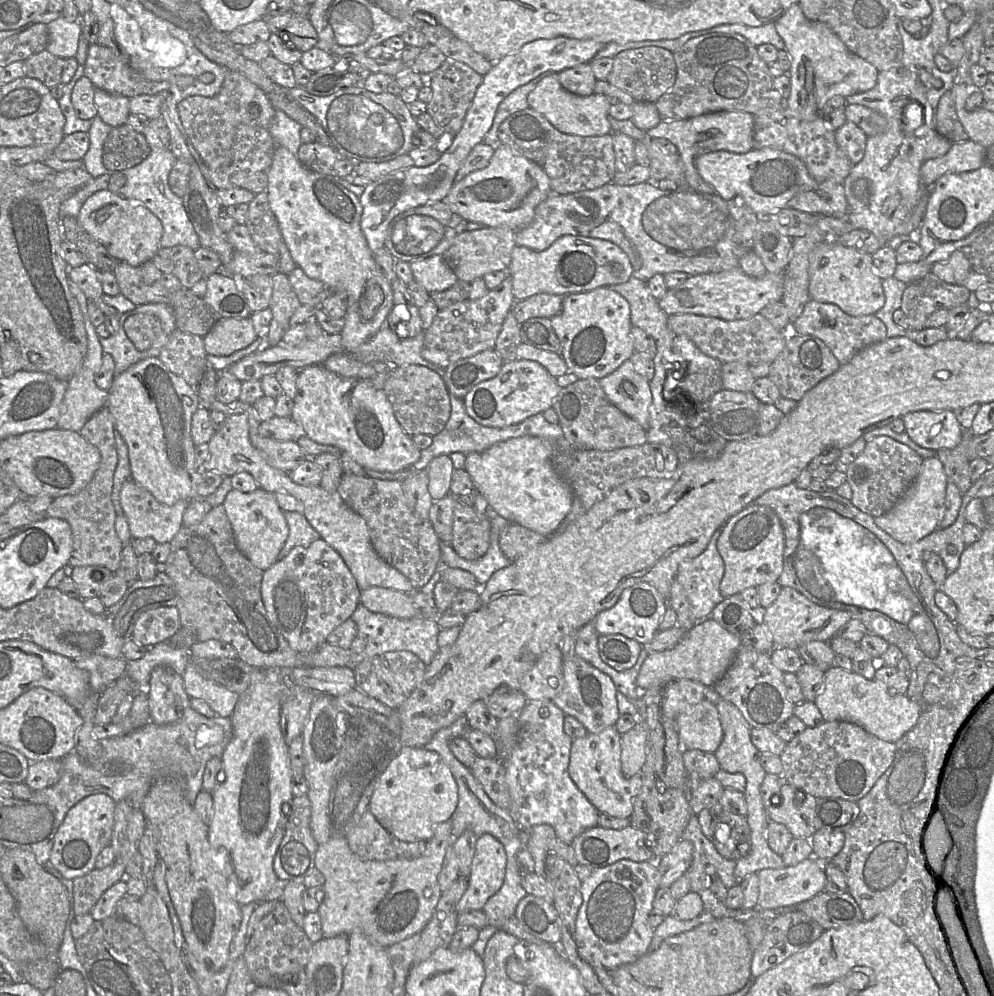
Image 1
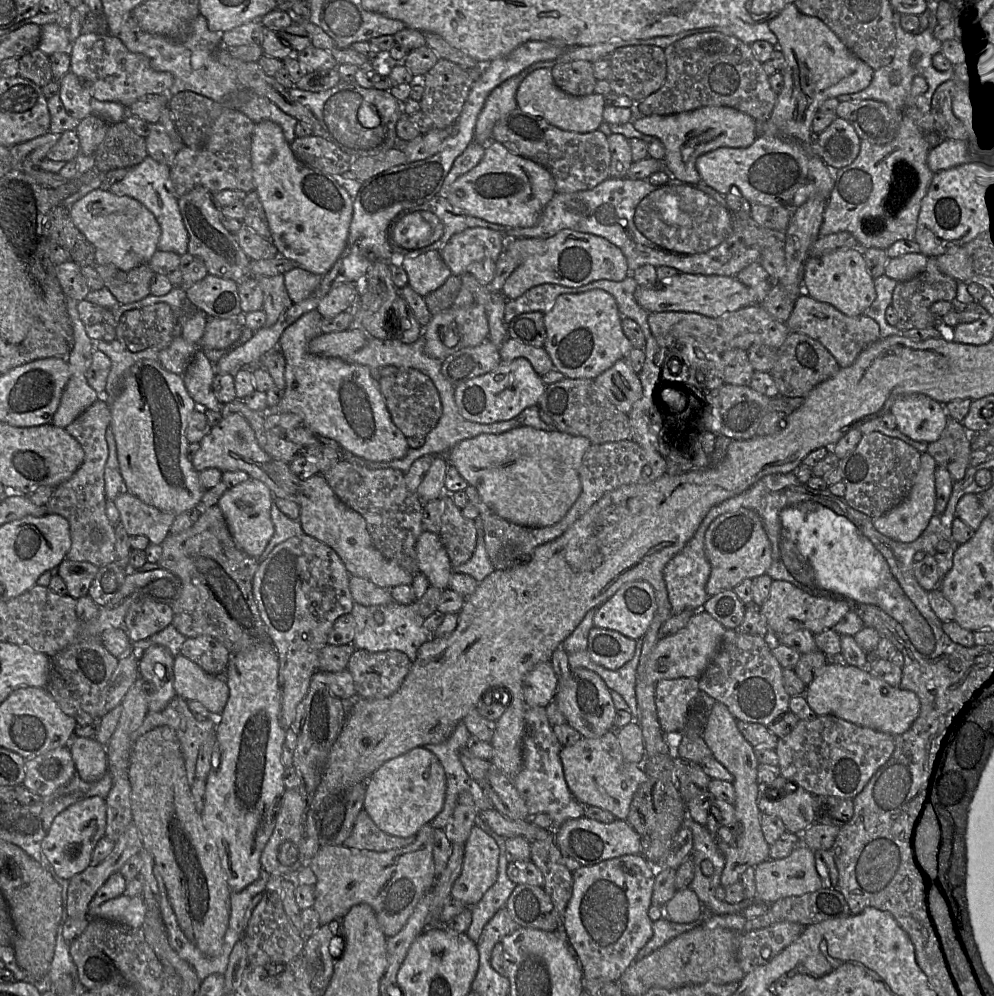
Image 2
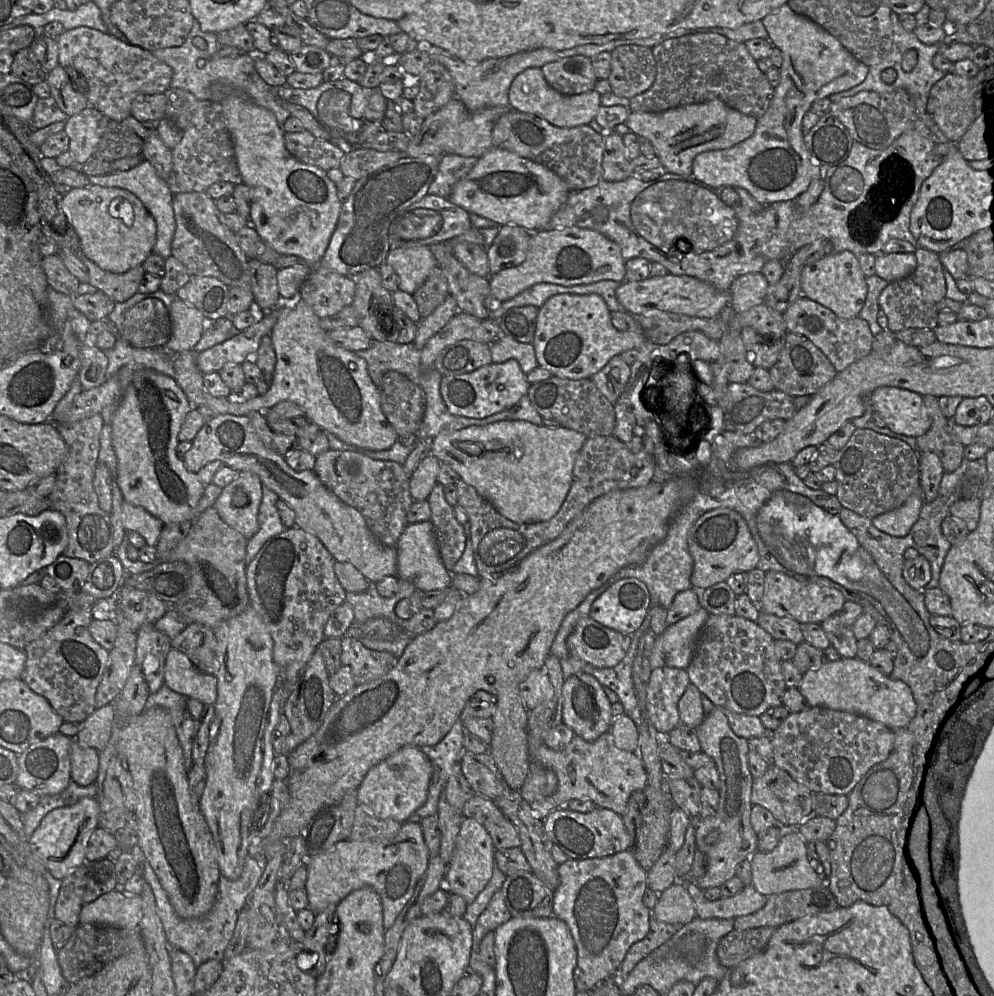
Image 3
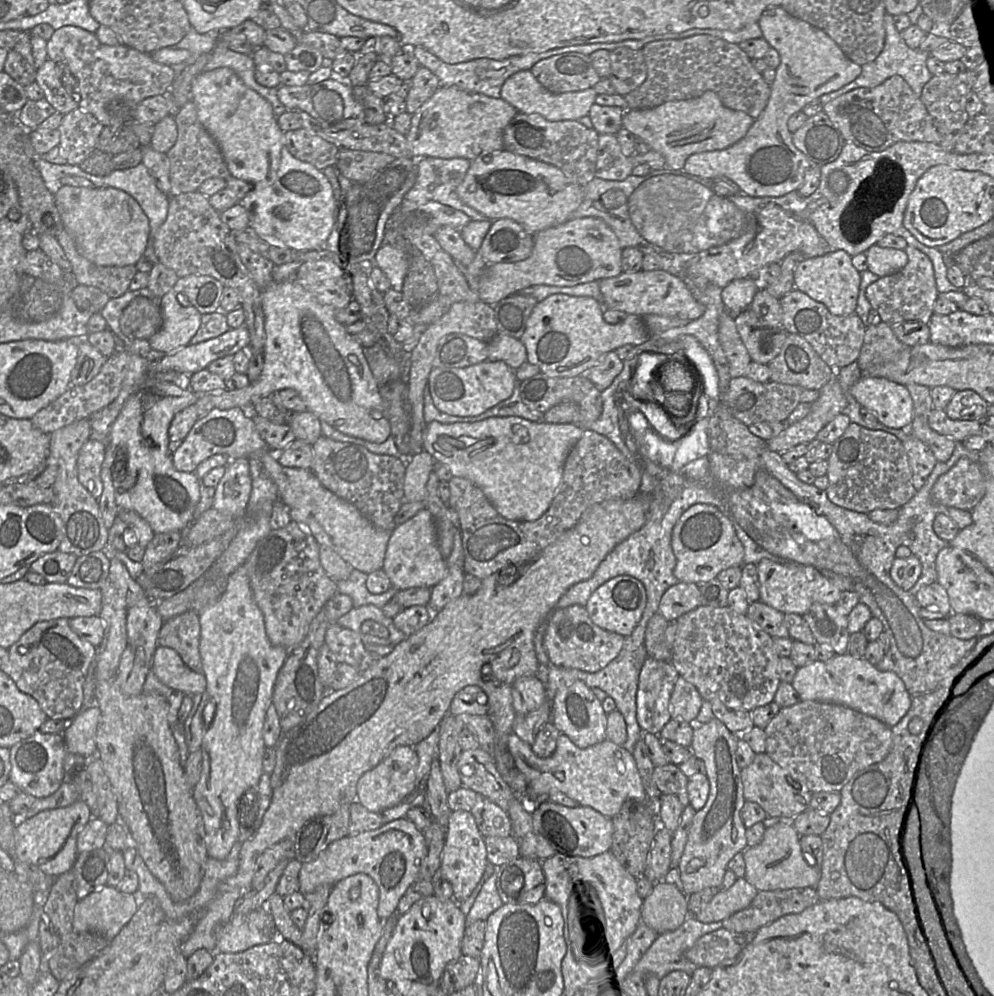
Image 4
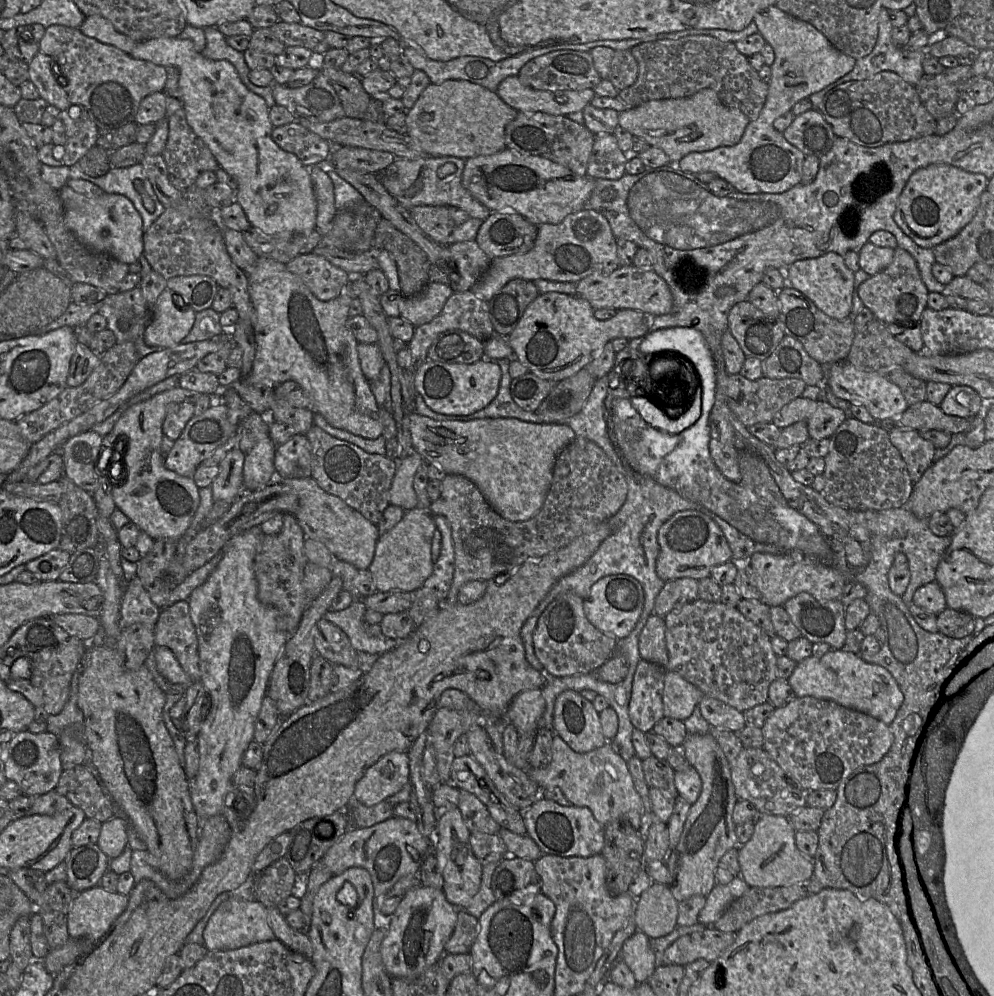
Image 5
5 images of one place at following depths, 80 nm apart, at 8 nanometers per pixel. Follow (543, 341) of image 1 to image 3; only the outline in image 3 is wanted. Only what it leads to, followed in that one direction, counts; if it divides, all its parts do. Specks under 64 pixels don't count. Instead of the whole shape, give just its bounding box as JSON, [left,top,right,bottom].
[497,305,539,343]

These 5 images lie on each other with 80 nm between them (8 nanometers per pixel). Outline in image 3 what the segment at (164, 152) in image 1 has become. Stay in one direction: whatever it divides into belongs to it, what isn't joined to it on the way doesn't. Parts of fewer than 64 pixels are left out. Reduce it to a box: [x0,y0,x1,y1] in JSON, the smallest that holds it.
[86,159,176,259]

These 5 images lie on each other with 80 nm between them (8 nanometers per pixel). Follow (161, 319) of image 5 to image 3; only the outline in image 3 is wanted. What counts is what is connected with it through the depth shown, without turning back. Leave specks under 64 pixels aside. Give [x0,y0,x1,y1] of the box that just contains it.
[165,296,207,354]

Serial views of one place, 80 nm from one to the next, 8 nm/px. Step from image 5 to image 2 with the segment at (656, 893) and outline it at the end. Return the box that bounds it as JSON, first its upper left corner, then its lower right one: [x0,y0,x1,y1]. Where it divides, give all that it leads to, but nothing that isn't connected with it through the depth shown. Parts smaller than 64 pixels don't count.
[662,888,702,923]

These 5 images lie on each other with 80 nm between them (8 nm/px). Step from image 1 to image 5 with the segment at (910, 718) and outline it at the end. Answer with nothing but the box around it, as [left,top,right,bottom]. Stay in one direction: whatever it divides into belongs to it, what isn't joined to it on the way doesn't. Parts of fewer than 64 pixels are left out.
[787,649,904,726]

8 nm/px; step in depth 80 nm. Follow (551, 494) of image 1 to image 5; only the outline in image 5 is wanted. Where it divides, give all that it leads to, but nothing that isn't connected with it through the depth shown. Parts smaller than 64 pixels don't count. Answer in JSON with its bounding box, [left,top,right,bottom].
[407,411,577,521]

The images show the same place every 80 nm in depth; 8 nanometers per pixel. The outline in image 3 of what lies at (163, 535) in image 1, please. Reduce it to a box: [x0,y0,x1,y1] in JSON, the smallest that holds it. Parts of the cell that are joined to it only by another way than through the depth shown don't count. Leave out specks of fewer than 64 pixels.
[121,501,164,546]

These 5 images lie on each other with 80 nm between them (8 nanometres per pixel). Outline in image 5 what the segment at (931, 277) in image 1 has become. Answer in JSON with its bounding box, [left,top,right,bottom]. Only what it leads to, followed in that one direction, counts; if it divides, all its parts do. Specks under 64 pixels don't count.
[857,248,929,324]

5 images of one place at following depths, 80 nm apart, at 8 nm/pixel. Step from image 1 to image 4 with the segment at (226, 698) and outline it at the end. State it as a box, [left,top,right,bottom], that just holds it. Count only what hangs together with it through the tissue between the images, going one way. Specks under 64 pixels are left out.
[153,648,206,695]

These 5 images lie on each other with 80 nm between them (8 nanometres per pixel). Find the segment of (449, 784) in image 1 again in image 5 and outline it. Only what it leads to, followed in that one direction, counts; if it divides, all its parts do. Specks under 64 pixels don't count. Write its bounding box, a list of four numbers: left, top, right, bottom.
[354,751,409,806]

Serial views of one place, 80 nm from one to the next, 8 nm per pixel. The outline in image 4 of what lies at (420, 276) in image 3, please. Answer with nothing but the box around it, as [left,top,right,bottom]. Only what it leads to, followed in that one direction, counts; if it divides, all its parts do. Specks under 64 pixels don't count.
[374,245,410,292]

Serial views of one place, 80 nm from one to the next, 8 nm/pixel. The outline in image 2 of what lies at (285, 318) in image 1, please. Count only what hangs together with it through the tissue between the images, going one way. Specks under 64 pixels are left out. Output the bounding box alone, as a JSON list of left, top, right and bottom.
[253,275,293,326]

